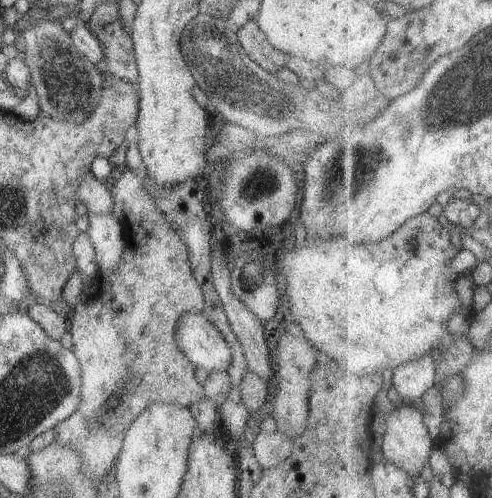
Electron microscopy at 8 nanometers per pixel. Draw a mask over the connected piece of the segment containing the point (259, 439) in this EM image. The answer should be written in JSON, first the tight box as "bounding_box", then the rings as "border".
{"bounding_box":[252,430,293,472],"border":[[[261,430],[252,443],[253,456],[264,472],[283,462],[291,454],[293,440],[283,438],[276,430]]]}

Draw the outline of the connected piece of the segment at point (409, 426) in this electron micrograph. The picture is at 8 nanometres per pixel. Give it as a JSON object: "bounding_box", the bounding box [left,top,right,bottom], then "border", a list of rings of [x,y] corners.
{"bounding_box":[379,404,437,481],"border":[[[410,404],[398,405],[395,410],[387,415],[385,424],[385,435],[379,455],[387,461],[398,465],[400,469],[407,471],[414,479],[420,481],[419,474],[425,468],[425,464],[431,458],[431,452],[437,446],[436,440],[431,438],[427,426],[425,426],[425,413],[419,413]]]}

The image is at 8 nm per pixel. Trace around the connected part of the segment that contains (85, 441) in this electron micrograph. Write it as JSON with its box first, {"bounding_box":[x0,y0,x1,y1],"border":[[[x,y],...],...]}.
{"bounding_box":[52,166,204,481],"border":[[[125,166],[120,178],[113,184],[110,190],[111,216],[125,228],[125,247],[120,265],[114,273],[97,274],[89,282],[82,283],[67,325],[71,334],[71,348],[80,365],[79,404],[66,420],[55,424],[52,429],[55,434],[53,442],[67,444],[79,452],[81,474],[87,481],[100,481],[113,468],[125,432],[150,402],[188,408],[204,396],[202,384],[195,380],[196,367],[178,350],[173,338],[179,315],[202,314],[202,292],[193,278],[185,245],[147,194],[144,176],[143,170]]]}

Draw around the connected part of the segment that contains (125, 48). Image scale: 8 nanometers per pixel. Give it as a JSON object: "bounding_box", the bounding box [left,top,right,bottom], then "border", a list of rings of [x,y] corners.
{"bounding_box":[87,4,137,84],"border":[[[100,4],[93,11],[87,21],[87,27],[98,38],[104,54],[102,70],[112,74],[114,80],[126,80],[137,84],[137,67],[134,59],[132,40],[124,33],[118,15],[117,4]]]}

